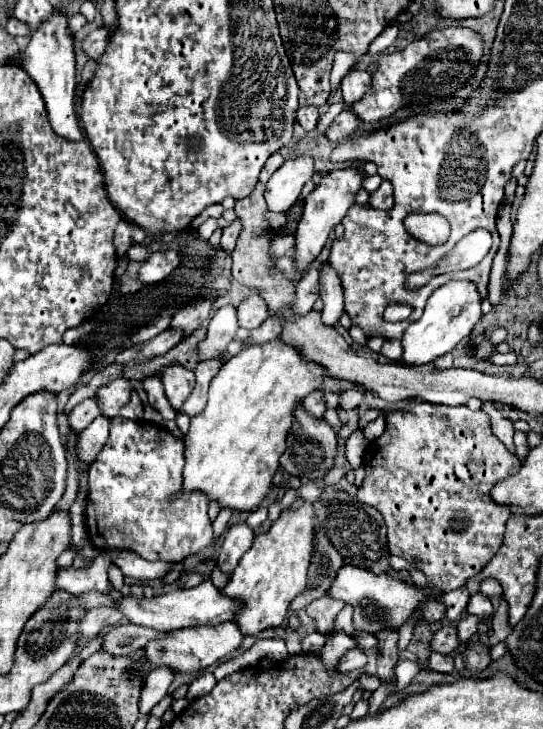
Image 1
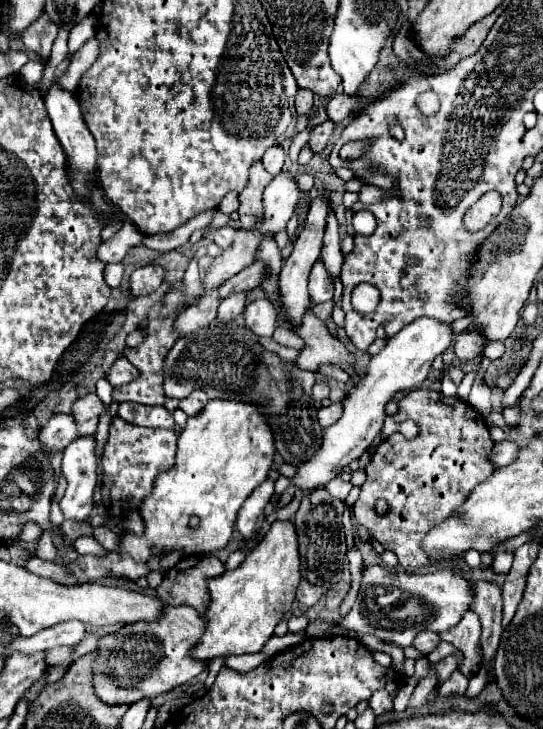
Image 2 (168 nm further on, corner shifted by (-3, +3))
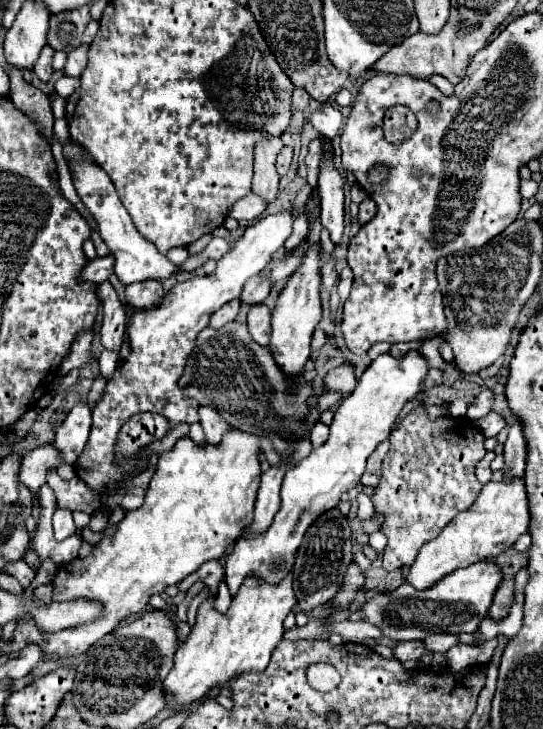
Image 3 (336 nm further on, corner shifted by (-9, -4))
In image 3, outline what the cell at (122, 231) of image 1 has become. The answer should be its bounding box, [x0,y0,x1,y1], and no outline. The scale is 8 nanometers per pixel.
[82,257,114,283]

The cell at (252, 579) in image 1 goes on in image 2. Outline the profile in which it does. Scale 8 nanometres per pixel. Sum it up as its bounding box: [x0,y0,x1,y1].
[192,522,300,662]

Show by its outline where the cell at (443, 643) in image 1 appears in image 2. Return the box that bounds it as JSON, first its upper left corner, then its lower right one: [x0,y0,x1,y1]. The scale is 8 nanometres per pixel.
[412,630,440,654]

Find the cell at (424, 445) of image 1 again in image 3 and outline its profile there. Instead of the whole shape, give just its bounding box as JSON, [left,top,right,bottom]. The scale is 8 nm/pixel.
[372,407,484,571]

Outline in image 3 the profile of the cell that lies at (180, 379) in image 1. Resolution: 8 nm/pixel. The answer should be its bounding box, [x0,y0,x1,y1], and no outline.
[198,407,228,443]

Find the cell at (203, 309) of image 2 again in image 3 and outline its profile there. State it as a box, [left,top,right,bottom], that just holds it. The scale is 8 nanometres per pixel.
[208,299,240,329]

